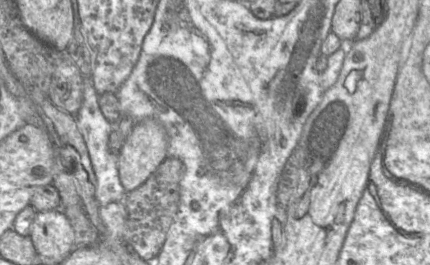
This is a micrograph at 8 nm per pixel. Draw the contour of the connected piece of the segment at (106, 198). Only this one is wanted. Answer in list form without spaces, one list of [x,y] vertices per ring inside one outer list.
[[[84,78],[83,102],[75,121],[79,132],[86,144],[92,168],[96,179],[96,200],[100,206],[105,206],[113,202],[121,202],[125,197],[118,174],[118,155],[110,152],[108,147],[109,136],[113,131],[113,125],[104,117],[99,106],[98,93],[95,90],[92,79]]]

